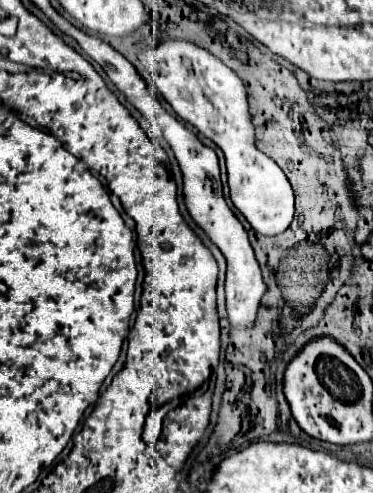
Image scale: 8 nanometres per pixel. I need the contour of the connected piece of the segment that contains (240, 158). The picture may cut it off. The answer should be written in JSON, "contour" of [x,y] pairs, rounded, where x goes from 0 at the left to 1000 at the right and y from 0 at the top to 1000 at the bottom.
{"contour":[[[453,81],[394,101],[394,158],[421,174],[469,231],[566,280],[603,312],[614,385],[630,422],[710,479],[753,475],[786,446],[786,385],[759,345],[684,296],[662,183],[641,154],[555,101],[496,81]]]}

